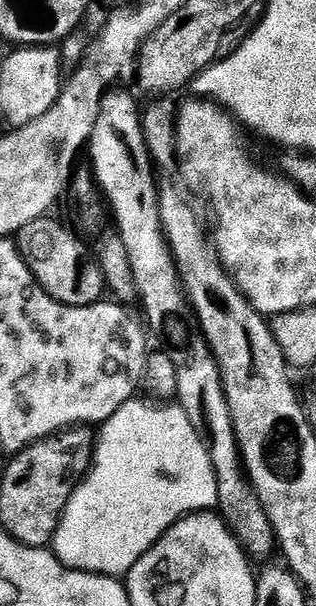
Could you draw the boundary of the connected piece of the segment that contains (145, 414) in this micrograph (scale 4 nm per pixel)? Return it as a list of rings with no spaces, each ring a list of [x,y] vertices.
[[[139,399],[125,401],[119,409],[112,414],[101,426],[100,432],[96,437],[96,448],[94,460],[91,464],[89,473],[82,478],[74,494],[70,497],[70,502],[66,505],[66,510],[62,512],[62,522],[58,524],[58,529],[54,533],[52,542],[53,552],[59,561],[67,569],[78,569],[82,573],[96,573],[99,577],[112,577],[122,579],[129,574],[130,569],[135,565],[154,544],[161,539],[167,531],[176,524],[180,518],[189,517],[192,513],[210,511],[218,505],[218,477],[214,473],[214,462],[211,452],[205,440],[201,441],[199,430],[192,427],[188,415],[181,407],[174,409],[152,409],[144,405]]]

